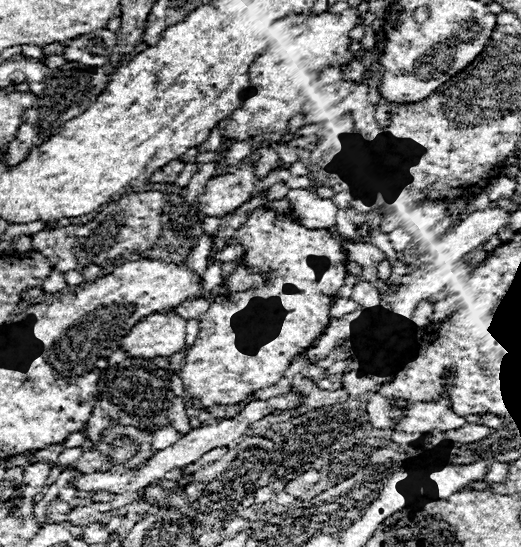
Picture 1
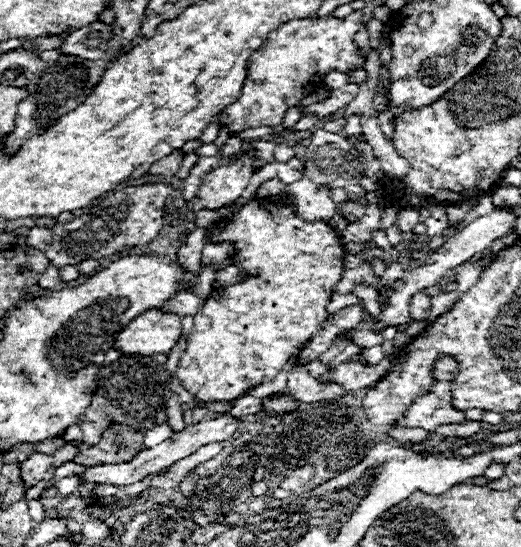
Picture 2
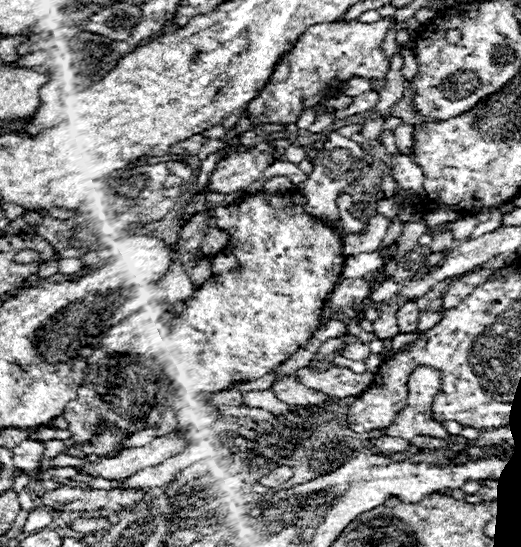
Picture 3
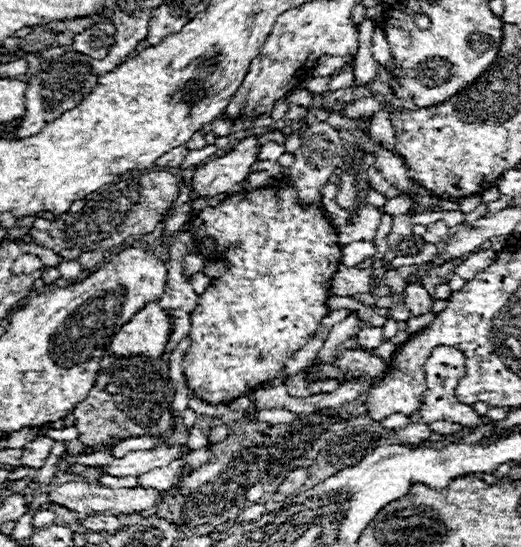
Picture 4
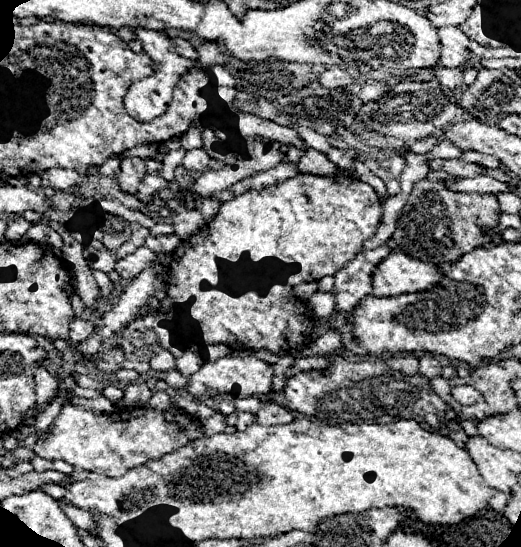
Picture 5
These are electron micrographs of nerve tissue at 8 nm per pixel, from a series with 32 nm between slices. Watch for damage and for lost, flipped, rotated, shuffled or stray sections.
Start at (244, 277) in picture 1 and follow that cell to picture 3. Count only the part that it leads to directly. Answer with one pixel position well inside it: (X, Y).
(226, 262)

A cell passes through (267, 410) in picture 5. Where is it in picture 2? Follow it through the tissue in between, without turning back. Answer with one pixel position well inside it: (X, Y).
(170, 165)

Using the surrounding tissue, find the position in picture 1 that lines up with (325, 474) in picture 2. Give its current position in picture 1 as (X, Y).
(329, 479)

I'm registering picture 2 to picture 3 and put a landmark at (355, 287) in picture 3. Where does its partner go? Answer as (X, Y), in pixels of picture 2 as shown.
(361, 275)

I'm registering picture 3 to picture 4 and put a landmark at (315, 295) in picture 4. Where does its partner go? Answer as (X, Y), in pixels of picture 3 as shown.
(311, 307)

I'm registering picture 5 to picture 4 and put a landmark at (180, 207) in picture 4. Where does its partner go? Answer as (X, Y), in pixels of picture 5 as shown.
(297, 362)

